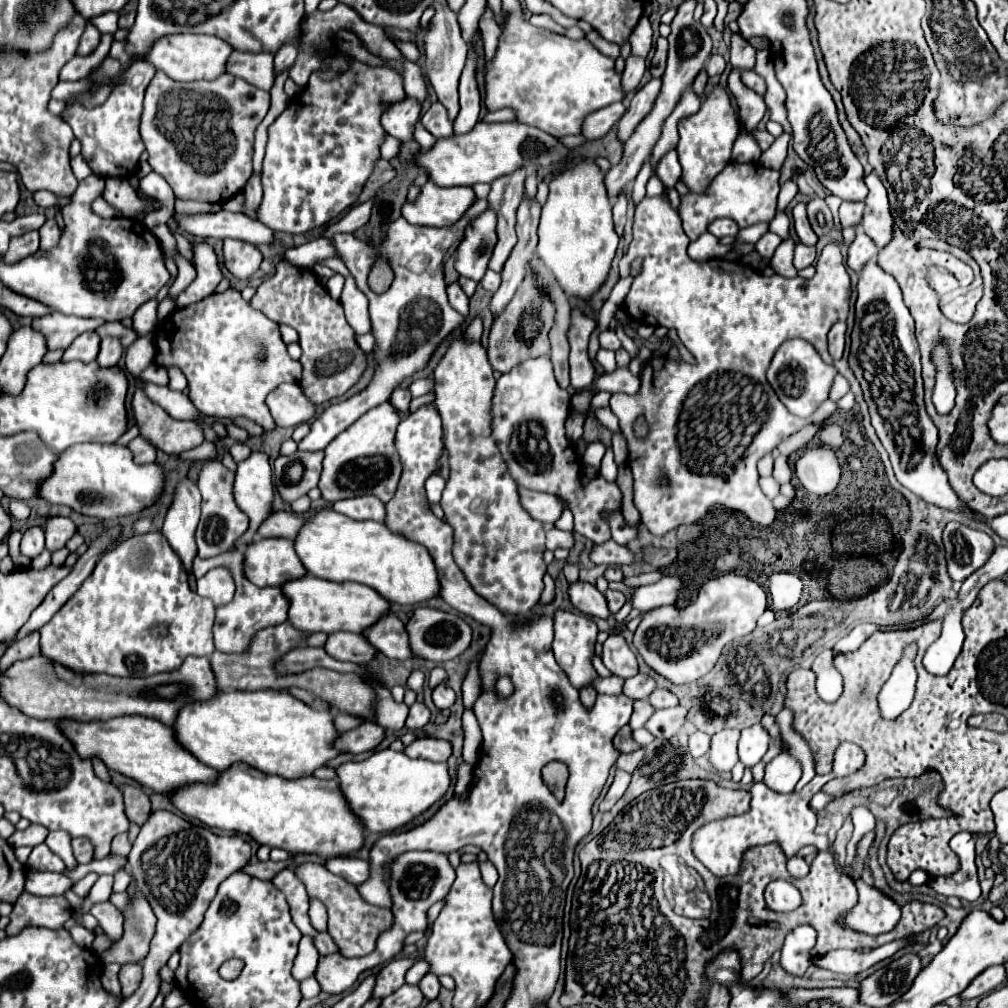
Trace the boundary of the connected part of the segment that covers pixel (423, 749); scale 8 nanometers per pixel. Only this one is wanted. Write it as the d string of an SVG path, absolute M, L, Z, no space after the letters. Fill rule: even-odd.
M426 737L426 739L416 739L410 745L406 745L404 753L408 757L422 757L422 759L430 759L430 761L446 761L452 753L452 747L448 741L442 741L436 737Z

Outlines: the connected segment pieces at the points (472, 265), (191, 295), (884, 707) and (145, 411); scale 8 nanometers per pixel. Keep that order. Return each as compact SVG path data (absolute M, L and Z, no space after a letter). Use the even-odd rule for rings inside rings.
M486 209L464 229L464 237L456 249L454 269L472 281L480 281L488 269L492 249L496 245L496 213Z
M194 243L194 261L198 277L192 281L192 285L182 291L176 299L176 309L184 309L186 305L198 303L204 297L212 295L216 285L222 281L222 271L218 267L218 257L214 249L208 243Z
M916 643L906 645L904 655L896 663L890 679L884 683L878 705L884 719L896 719L904 709L904 701L910 703L914 697L914 685L916 685L916 669L914 669L914 657L916 657Z
M140 387L132 399L140 437L148 439L158 451L168 455L182 453L198 447L204 441L200 425L194 421L172 419L160 405L150 401Z

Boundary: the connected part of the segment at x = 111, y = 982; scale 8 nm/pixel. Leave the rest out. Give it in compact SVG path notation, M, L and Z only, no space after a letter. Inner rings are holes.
M106 965L102 971L102 985L104 989L108 989L110 993L120 993L120 981L118 981L118 965Z

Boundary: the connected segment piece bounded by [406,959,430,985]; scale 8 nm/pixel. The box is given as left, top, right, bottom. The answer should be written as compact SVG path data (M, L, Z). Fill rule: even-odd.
M418 961L410 971L408 971L408 975L406 975L406 983L410 983L410 985L416 985L426 973L430 973L430 965L428 965L428 961Z

